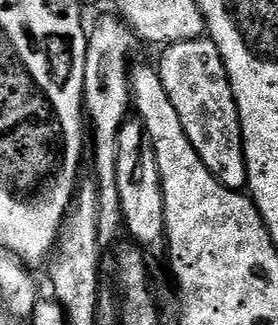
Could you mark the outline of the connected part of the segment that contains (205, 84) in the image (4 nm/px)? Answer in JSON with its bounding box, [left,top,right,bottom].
[157,38,247,189]

